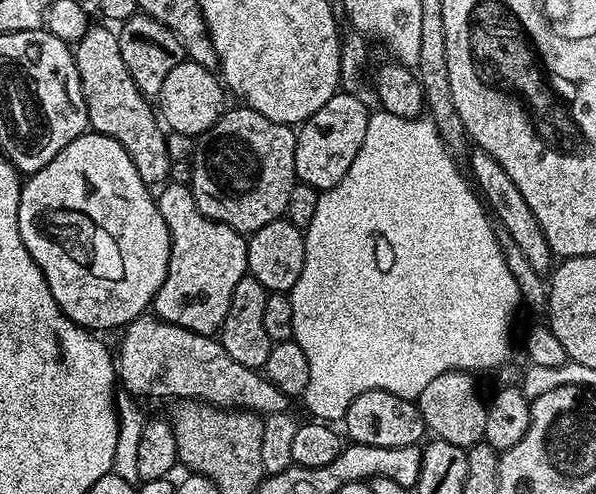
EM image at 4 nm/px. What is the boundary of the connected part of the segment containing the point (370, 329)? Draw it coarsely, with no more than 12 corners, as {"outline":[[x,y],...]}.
{"outline":[[369,117],[290,292],[302,402],[499,369],[522,303],[432,118]]}

